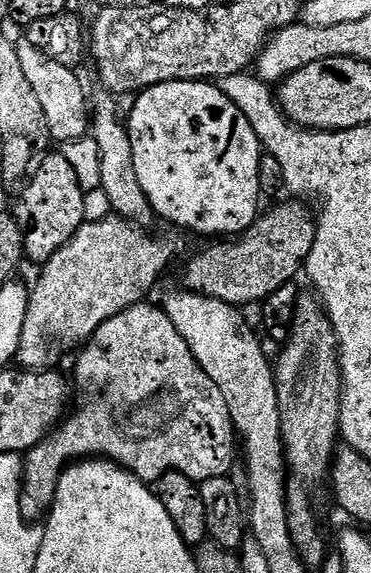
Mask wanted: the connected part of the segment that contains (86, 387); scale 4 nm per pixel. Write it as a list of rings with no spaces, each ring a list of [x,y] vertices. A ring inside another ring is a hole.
[[[140,303],[121,311],[82,346],[83,354],[75,365],[73,376],[73,385],[77,390],[73,408],[55,432],[25,455],[19,504],[26,520],[38,522],[48,512],[63,470],[84,459],[116,461],[148,483],[159,482],[167,473],[184,473],[196,483],[202,483],[214,477],[226,477],[232,472],[237,430],[229,403],[225,403],[221,387],[205,375],[193,351],[189,351],[189,343],[181,339],[167,314],[158,304],[151,304]]]

